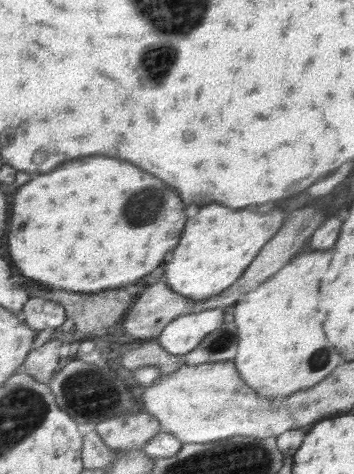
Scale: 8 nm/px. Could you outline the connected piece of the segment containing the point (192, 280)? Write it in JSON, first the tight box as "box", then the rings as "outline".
{"box":[165,204,283,301],"outline":[[[211,204],[203,206],[195,218],[189,218],[189,230],[181,238],[181,246],[171,254],[171,262],[165,266],[167,283],[175,294],[194,301],[220,296],[255,261],[261,246],[265,246],[275,232],[282,228],[283,212],[273,210],[257,214],[251,210],[231,210],[229,207]]]}

